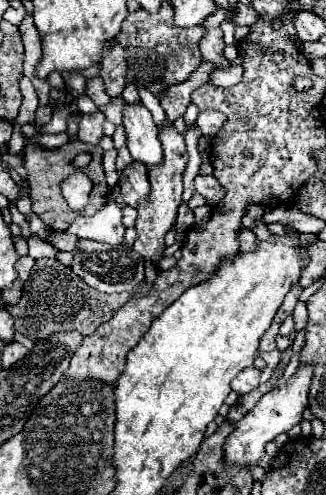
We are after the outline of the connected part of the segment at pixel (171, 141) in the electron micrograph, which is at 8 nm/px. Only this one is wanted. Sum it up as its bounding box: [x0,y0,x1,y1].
[134,120,188,262]

